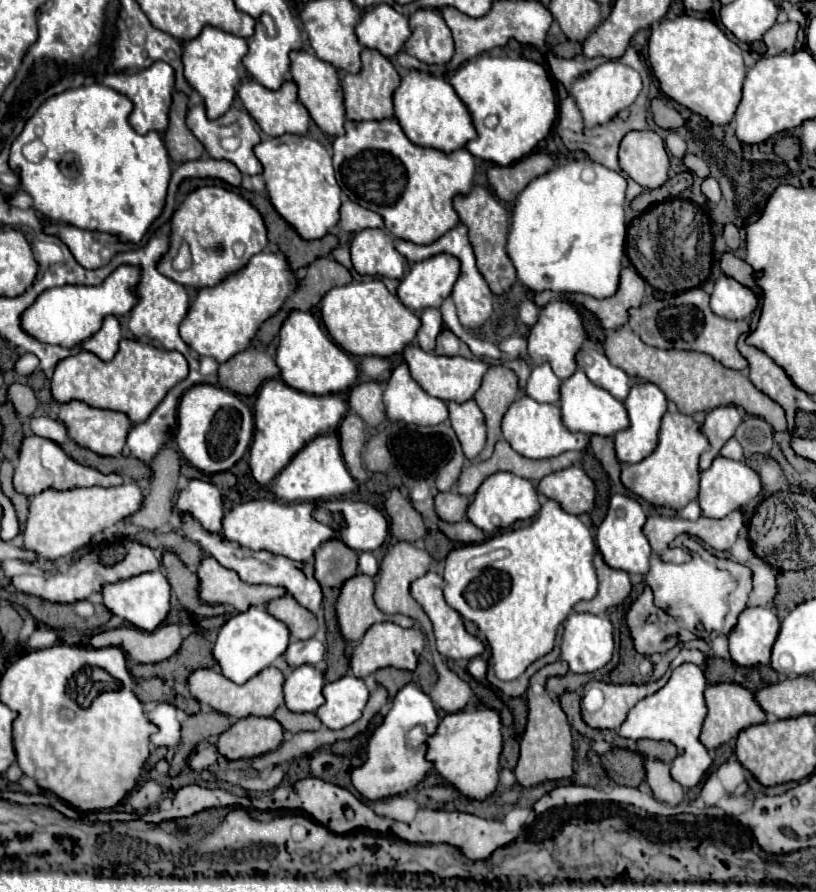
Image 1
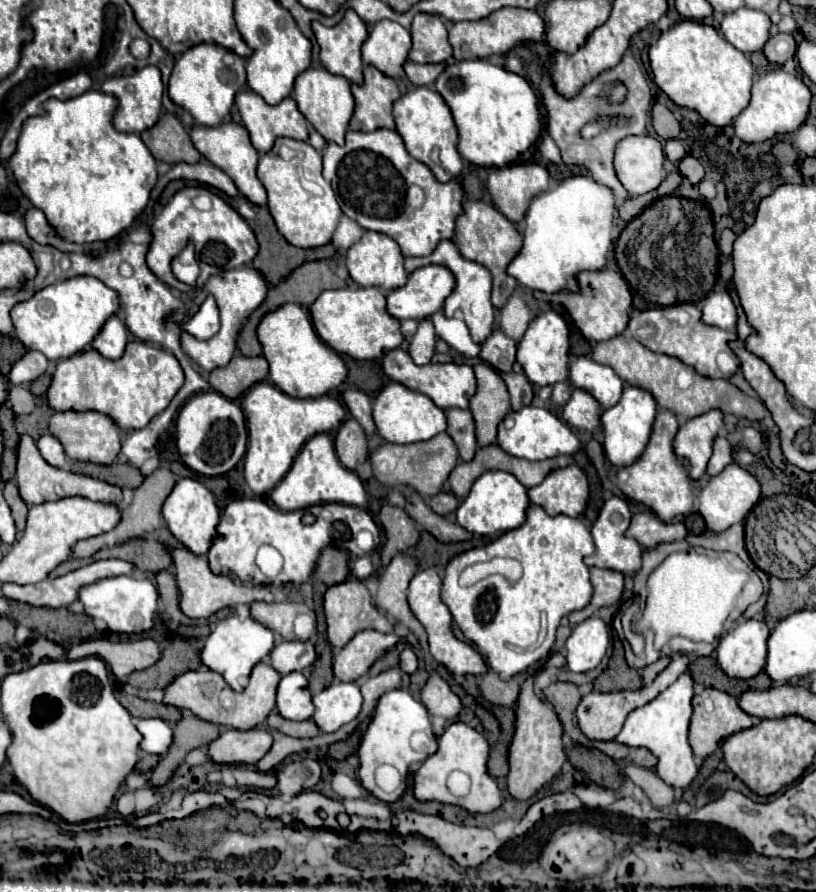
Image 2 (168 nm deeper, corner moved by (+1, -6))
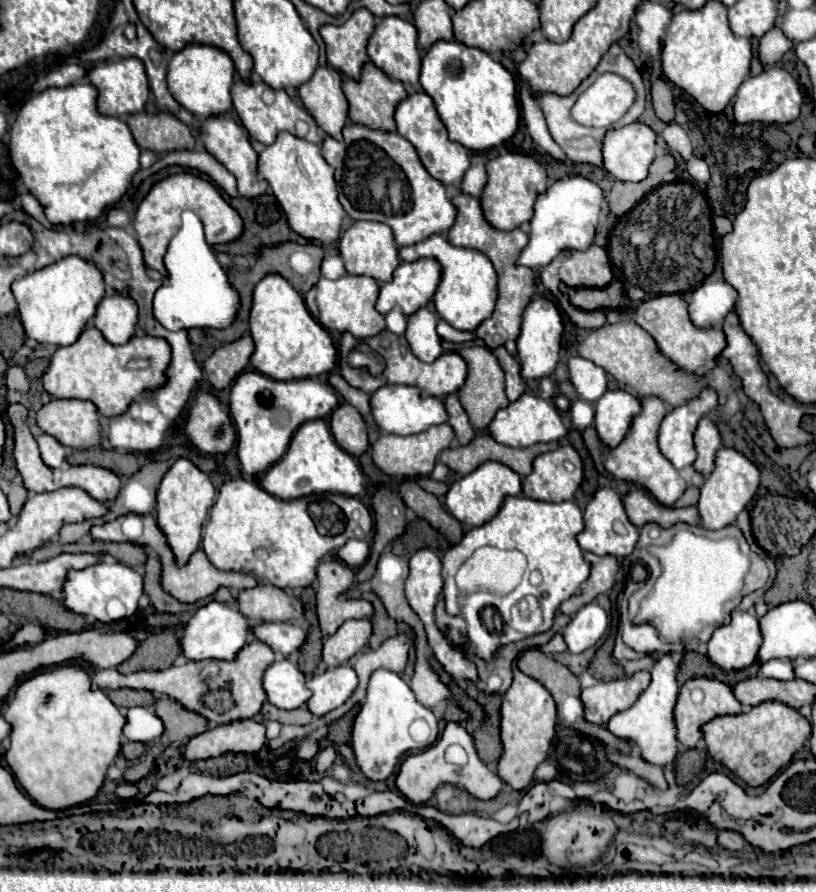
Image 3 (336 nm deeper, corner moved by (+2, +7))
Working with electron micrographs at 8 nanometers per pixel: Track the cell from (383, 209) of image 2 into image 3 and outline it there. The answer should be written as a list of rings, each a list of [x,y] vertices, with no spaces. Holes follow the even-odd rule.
[[[356,123],[344,127],[342,135],[344,141],[324,137],[320,151],[326,163],[334,167],[338,199],[354,221],[370,219],[390,225],[400,247],[420,243],[434,233],[446,233],[454,225],[456,207],[446,197],[446,187],[430,177],[406,137]]]

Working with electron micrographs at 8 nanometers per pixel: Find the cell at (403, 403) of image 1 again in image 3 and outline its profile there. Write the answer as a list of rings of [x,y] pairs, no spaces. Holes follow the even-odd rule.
[[[384,385],[370,397],[372,405],[372,415],[378,427],[386,433],[394,435],[414,435],[420,431],[426,431],[432,425],[446,423],[448,413],[444,409],[442,399],[438,397],[424,397],[420,389],[410,387],[410,385]]]

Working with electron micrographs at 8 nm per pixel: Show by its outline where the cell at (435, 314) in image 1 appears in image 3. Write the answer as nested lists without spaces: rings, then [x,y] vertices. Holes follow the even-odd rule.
[[[426,307],[418,309],[408,317],[408,329],[404,333],[412,353],[420,361],[434,361],[438,355],[444,353],[442,339],[436,333],[436,315],[430,313]]]

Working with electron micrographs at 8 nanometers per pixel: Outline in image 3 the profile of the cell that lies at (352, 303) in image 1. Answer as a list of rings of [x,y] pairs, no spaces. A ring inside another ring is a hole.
[[[344,275],[340,279],[326,279],[322,277],[306,295],[306,307],[328,331],[336,333],[352,333],[356,339],[368,339],[386,329],[384,315],[376,311],[376,299],[380,293],[380,285],[372,277],[356,277]]]

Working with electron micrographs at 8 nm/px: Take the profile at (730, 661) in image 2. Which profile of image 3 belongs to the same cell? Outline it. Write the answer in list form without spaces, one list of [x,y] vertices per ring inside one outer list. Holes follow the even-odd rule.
[[[732,611],[732,621],[718,627],[708,641],[708,657],[718,667],[732,671],[756,661],[762,643],[758,617],[748,611]]]

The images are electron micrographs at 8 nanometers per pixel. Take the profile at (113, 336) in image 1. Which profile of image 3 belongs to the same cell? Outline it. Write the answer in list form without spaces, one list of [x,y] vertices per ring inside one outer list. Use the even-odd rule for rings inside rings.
[[[120,293],[108,295],[100,301],[94,315],[94,325],[112,345],[124,345],[134,335],[138,307],[130,297]]]

